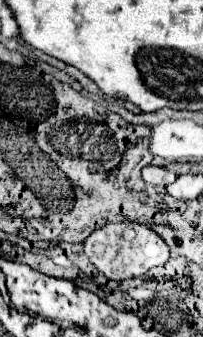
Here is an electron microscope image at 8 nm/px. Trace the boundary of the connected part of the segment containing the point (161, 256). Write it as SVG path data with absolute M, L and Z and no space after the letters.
M118 222L98 228L86 238L84 252L90 258L90 262L110 280L126 280L142 276L150 268L166 264L170 256L166 242L156 232L152 232L144 224L134 224L134 222Z

